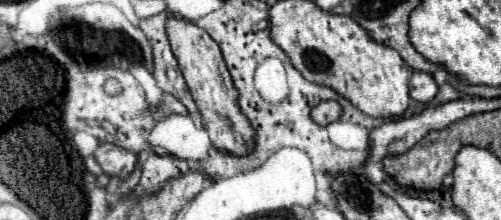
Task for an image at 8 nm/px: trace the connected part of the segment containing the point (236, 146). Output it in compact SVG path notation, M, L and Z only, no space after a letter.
M175 16L167 18L167 36L193 100L199 106L203 122L207 124L213 146L233 154L247 154L253 148L253 128L237 106L237 90L221 56L219 44L203 28Z

